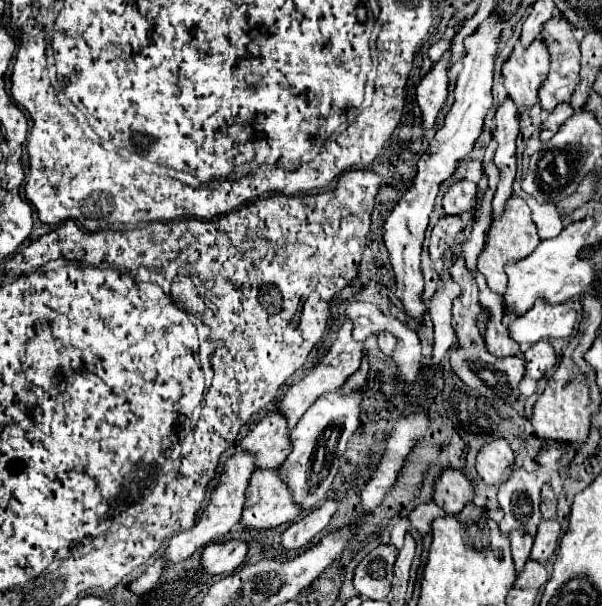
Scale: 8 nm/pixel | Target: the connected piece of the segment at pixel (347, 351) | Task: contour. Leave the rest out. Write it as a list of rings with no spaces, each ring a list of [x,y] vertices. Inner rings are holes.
[[[346,320],[346,322],[342,324],[342,328],[338,330],[338,336],[336,336],[334,344],[330,346],[328,354],[320,360],[320,364],[318,364],[306,378],[302,378],[300,382],[292,384],[292,386],[286,390],[284,398],[280,400],[280,404],[278,404],[278,414],[282,414],[282,416],[286,418],[290,430],[300,422],[300,418],[304,416],[304,412],[314,404],[314,400],[318,400],[318,396],[324,396],[326,392],[334,392],[334,388],[340,388],[340,386],[344,384],[344,380],[358,370],[360,360],[362,360],[362,348],[364,348],[364,344],[362,344],[362,342],[356,342],[356,340],[352,338],[352,322]]]

